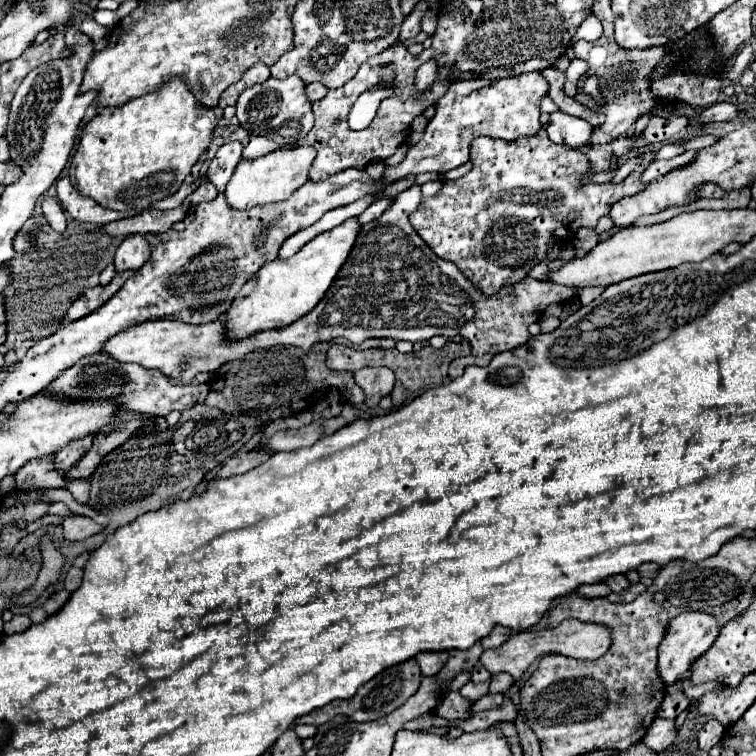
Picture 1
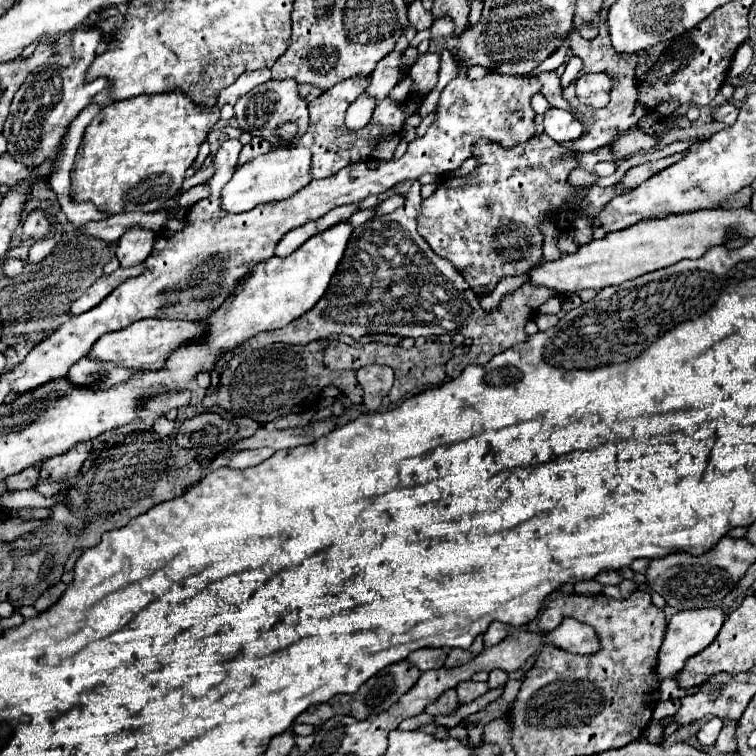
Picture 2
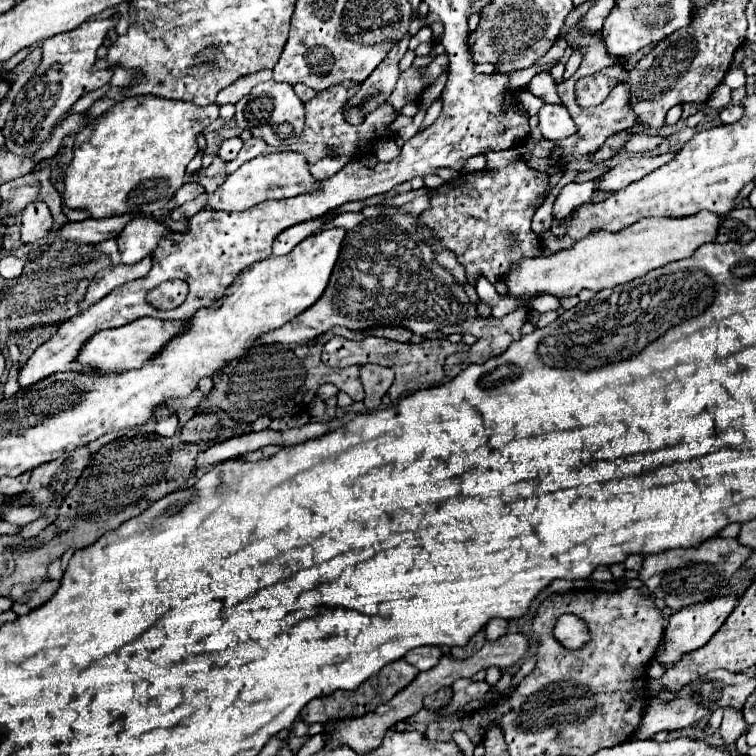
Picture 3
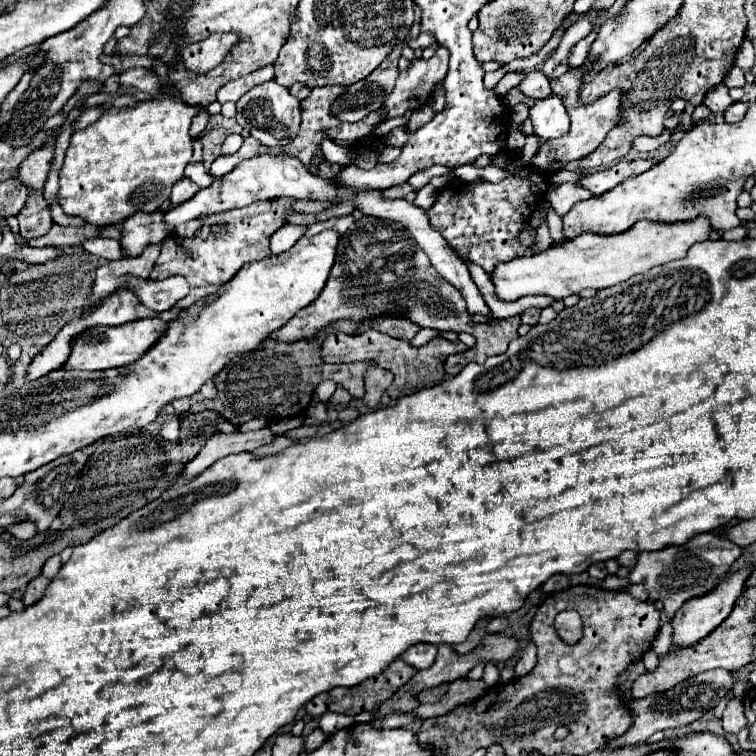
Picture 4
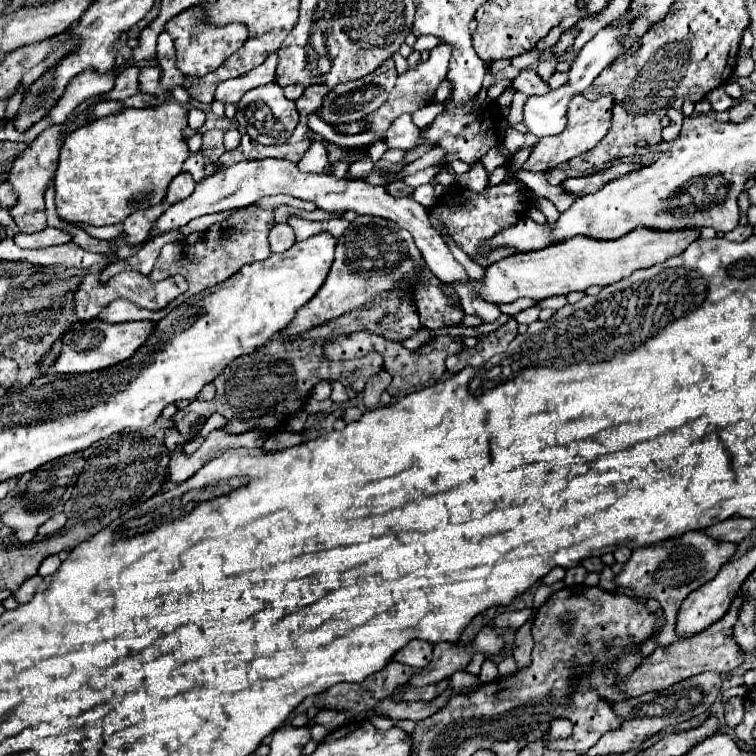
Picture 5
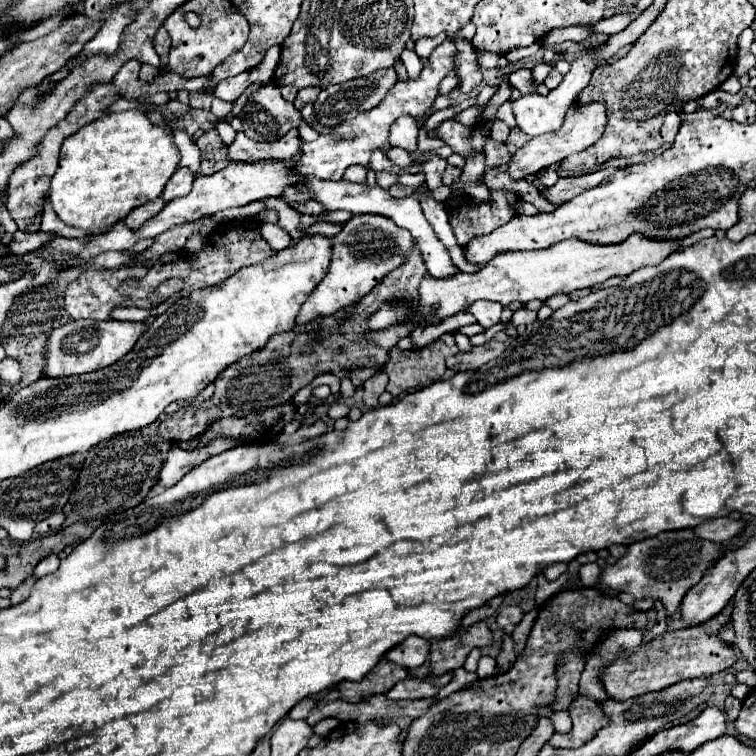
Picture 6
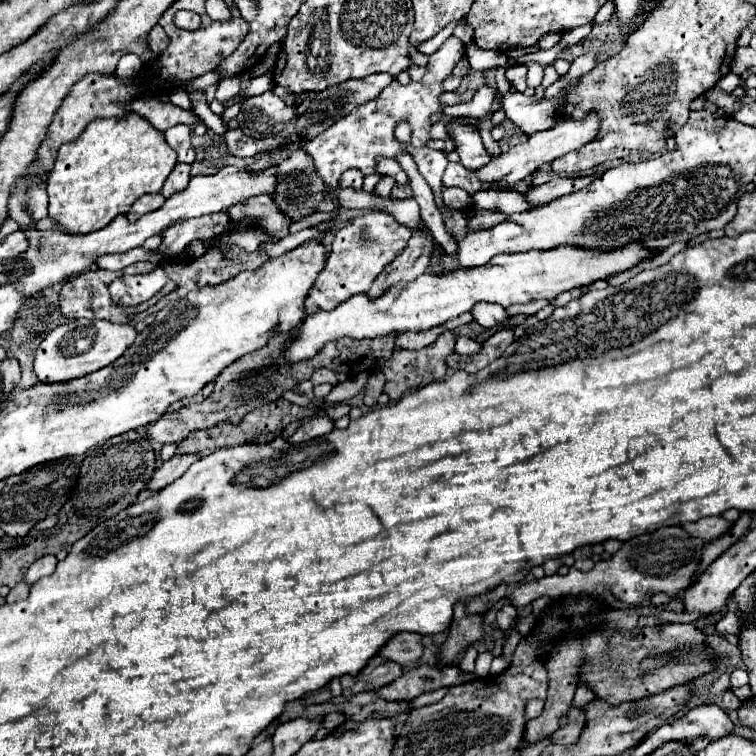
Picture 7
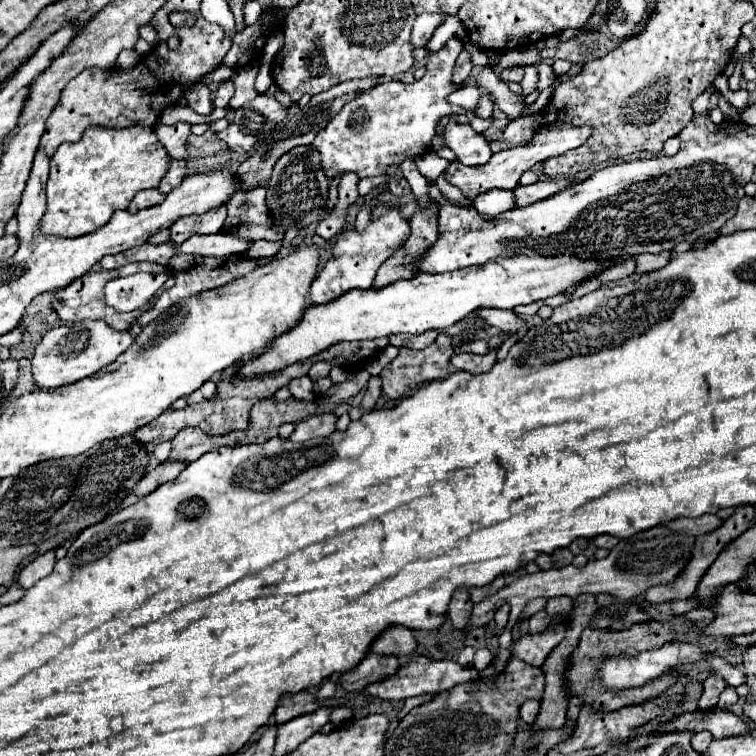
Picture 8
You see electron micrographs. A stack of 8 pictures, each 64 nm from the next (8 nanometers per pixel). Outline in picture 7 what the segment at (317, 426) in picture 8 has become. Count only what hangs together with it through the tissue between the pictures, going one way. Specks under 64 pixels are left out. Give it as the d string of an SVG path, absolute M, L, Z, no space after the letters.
M314 416L312 420L304 422L304 424L290 436L288 442L292 442L292 444L308 442L308 440L312 440L312 438L330 434L332 428L334 428L334 420L332 420L330 416Z

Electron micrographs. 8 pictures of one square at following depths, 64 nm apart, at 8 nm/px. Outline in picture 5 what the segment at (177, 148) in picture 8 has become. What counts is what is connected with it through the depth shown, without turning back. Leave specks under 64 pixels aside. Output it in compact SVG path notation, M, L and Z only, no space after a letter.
M190 152L188 158L184 160L184 172L190 172L194 180L202 180L204 176L204 158L200 152Z

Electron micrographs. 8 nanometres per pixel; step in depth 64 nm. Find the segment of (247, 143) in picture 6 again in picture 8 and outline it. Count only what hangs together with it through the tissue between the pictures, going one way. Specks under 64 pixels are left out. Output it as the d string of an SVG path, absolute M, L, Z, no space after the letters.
M230 124L226 130L218 132L218 138L224 140L232 150L236 150L236 152L240 152L240 154L246 154L246 152L252 148L252 144L256 142L254 136L242 134L236 124Z

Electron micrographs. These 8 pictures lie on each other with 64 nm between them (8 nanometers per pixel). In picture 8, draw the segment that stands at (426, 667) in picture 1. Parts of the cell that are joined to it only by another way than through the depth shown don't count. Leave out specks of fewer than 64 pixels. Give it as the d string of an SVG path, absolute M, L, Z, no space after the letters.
M390 626L386 628L370 646L372 652L384 652L384 654L412 654L416 648L414 634L404 626Z

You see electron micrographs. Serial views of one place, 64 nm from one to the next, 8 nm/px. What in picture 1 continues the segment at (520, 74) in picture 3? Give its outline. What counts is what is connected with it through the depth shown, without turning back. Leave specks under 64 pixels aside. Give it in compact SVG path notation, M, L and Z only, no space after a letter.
M594 15L588 16L578 27L568 47L571 47L574 42L580 39L585 39L586 41L594 42L598 40L600 36L602 36L602 32L603 27L600 20L598 20Z

